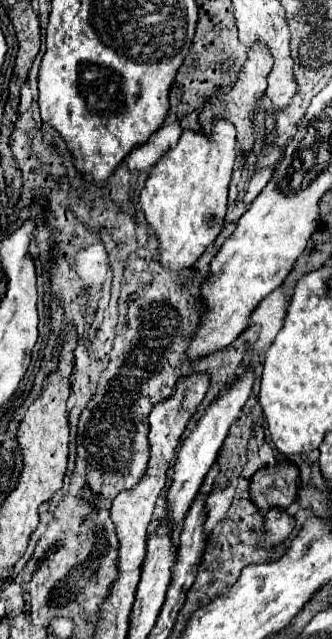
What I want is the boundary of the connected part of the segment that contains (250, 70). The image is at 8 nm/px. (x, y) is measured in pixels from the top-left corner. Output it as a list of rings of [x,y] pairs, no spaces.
[[[254,44],[250,50],[248,50],[248,60],[246,64],[242,66],[240,74],[238,74],[238,82],[236,86],[226,92],[226,94],[218,94],[214,96],[202,110],[200,110],[200,124],[202,128],[206,130],[206,134],[212,134],[212,122],[214,120],[228,120],[236,126],[236,142],[238,142],[238,152],[242,156],[248,156],[252,146],[254,146],[254,138],[256,138],[256,128],[254,128],[254,122],[252,122],[252,116],[254,116],[254,104],[266,94],[266,76],[270,74],[272,70],[272,56],[268,52],[266,46],[262,44]]]

